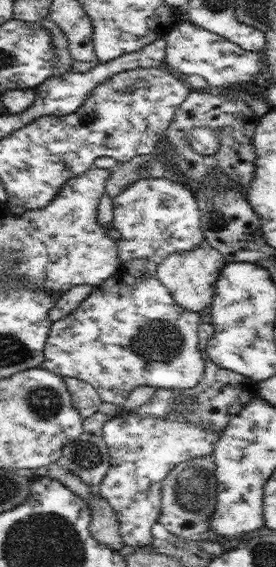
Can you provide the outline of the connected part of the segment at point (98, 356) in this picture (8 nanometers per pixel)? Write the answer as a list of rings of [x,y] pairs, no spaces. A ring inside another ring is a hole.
[[[123,269],[117,270],[113,276],[106,278],[101,285],[94,288],[91,295],[89,295],[69,316],[52,323],[44,348],[44,361],[39,367],[57,373],[61,378],[73,377],[84,380],[97,390],[102,402],[111,402],[111,404],[116,404],[120,407],[122,407],[127,400],[129,393],[138,386],[154,386],[157,389],[186,389],[197,386],[204,377],[205,370],[204,354],[198,347],[198,328],[204,321],[203,317],[194,310],[187,310],[179,306],[179,304],[175,302],[173,296],[169,294],[169,290],[161,283],[162,282],[156,275],[147,278],[137,278],[125,272]]]

